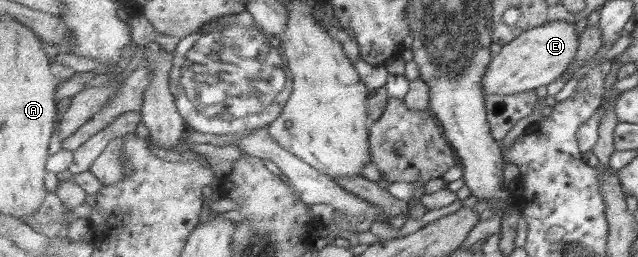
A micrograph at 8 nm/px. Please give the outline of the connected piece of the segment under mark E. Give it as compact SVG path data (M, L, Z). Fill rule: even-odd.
M553 21L522 32L519 38L505 45L494 57L484 82L487 94L519 94L547 86L563 76L577 56L581 44L580 34L575 28L574 24L565 21Z

